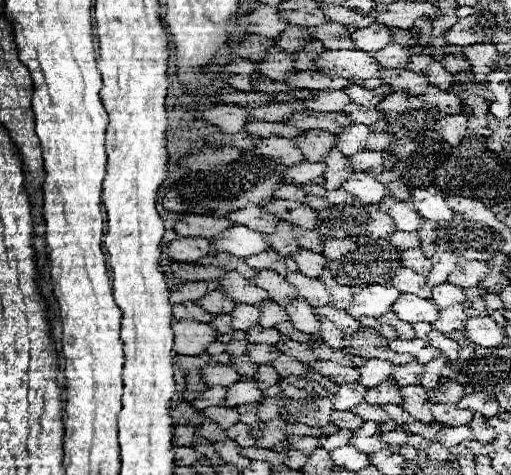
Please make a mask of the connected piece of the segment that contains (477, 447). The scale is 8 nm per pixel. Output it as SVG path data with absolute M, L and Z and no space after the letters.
M464 441L463 444L467 445L475 455L489 455L489 457L495 455L493 445L485 445L485 443L481 443L481 441Z

